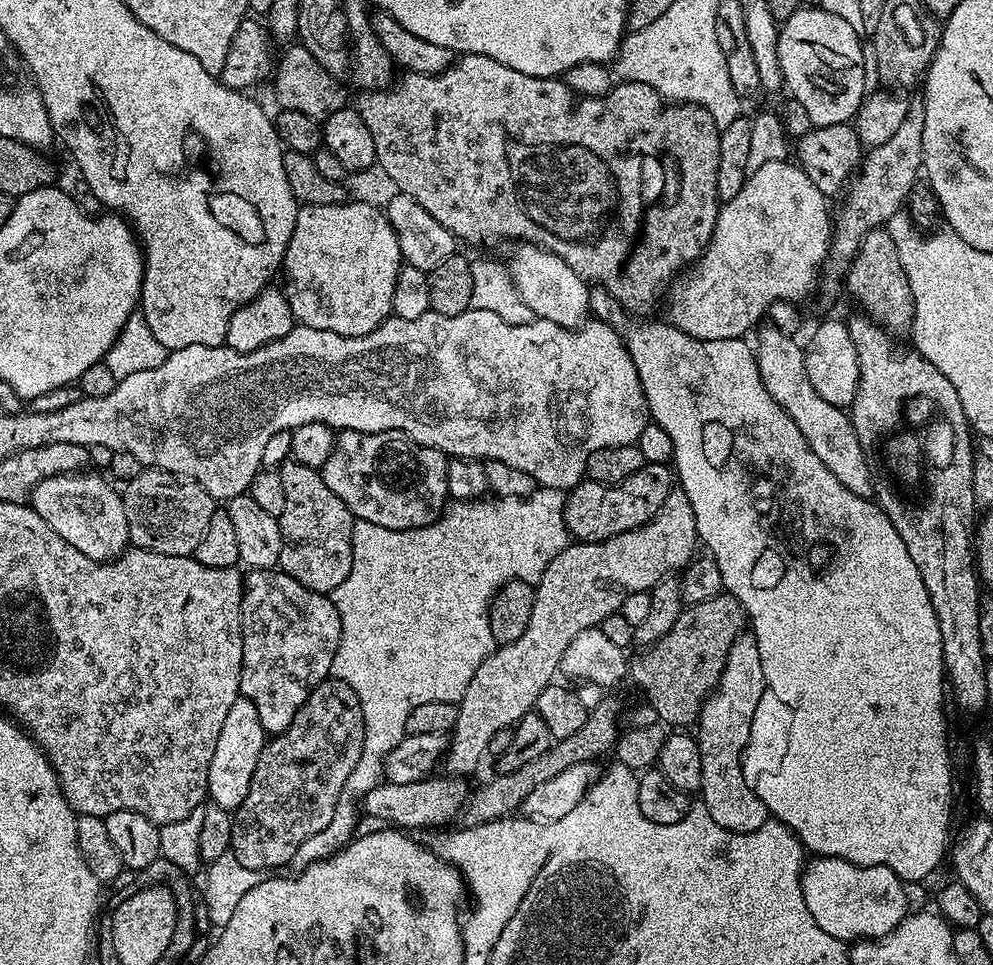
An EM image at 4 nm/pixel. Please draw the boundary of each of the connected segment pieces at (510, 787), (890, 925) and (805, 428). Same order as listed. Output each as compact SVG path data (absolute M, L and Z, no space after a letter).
M605 698L602 702L598 702L598 706L590 709L582 730L570 734L570 738L555 741L552 747L546 750L546 754L538 754L538 758L526 762L526 766L520 766L513 772L501 771L500 776L494 777L489 784L482 785L477 792L475 789L462 809L462 821L464 820L468 830L475 830L479 824L511 817L519 809L526 794L530 794L530 790L536 789L542 782L555 778L557 774L562 774L562 770L567 770L570 766L578 766L578 762L597 761L600 758L598 756L603 752L611 753L616 737L621 731L620 704L612 698Z
M816 856L805 863L800 881L802 882L802 898L806 898L806 907L810 909L814 922L826 930L834 938L845 942L862 940L880 940L889 936L902 921L913 911L914 906L923 898L924 892L919 883L912 882L907 886L894 870L886 866L862 866L854 862L846 862L833 856Z
M775 326L763 328L759 329L760 345L757 343L754 351L762 382L766 390L770 390L770 398L774 398L774 402L778 402L778 406L782 406L782 410L794 418L794 426L802 430L802 438L806 438L808 448L822 458L822 466L826 466L826 470L830 470L830 474L834 474L834 478L838 478L846 490L871 497L872 475L866 466L862 442L858 442L851 415L845 409L826 402L826 398L822 398L822 394L810 386L804 361L805 349L799 348L785 329Z

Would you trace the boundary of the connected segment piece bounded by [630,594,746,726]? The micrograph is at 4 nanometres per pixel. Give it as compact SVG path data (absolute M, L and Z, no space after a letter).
M721 594L706 602L687 605L678 622L670 626L670 634L647 645L641 651L644 653L631 661L630 680L644 691L647 707L656 711L657 721L668 726L692 726L699 721L704 701L720 681L726 654L730 654L734 638L745 628L742 605L733 596Z

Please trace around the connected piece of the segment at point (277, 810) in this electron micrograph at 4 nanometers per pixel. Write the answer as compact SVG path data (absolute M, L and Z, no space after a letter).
M331 678L323 680L310 694L310 698L306 698L304 705L294 714L294 722L290 722L288 729L284 732L275 733L265 743L262 754L259 755L254 775L250 780L250 787L246 792L246 796L233 811L230 850L234 853L239 863L245 866L245 868L259 872L266 872L270 868L276 868L272 870L280 870L283 869L280 868L283 864L285 866L291 865L294 854L298 854L298 846L302 846L302 842L306 842L306 838L310 838L310 834L318 834L318 830L323 830L329 824L330 818L334 818L336 803L340 801L340 795L346 786L346 778L350 778L354 766L358 766L358 758L362 756L363 745L364 719L362 718L362 706L358 702L358 694L354 694L354 690L350 690L350 686L346 686L346 682Z

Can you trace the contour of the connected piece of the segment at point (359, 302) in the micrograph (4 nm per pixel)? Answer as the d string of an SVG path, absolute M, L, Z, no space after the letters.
M352 200L343 204L331 204L330 206L314 206L313 204L305 204L297 211L296 221L294 222L294 234L288 243L288 249L284 255L282 265L283 275L288 275L288 288L286 287L286 295L290 302L290 310L293 317L303 327L313 328L314 330L330 330L339 336L361 336L362 334L370 334L370 330L374 330L381 322L387 320L392 315L392 303L394 302L394 286L398 282L398 274L402 267L402 257L400 255L400 246L398 238L394 234L394 226L390 226L388 221L388 213L383 208L375 208L374 206L364 205L360 201Z

